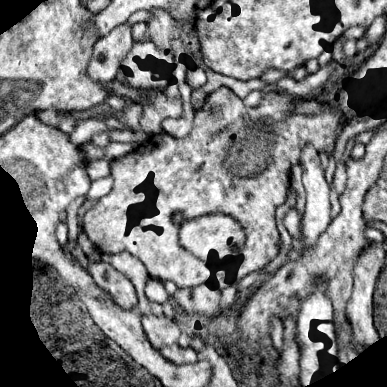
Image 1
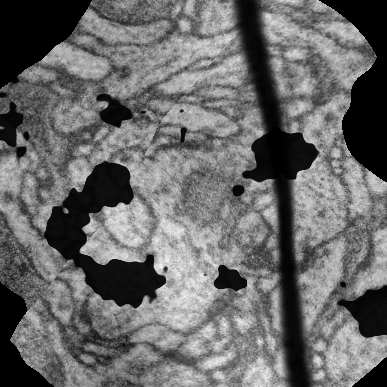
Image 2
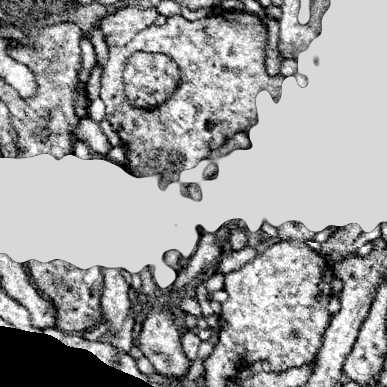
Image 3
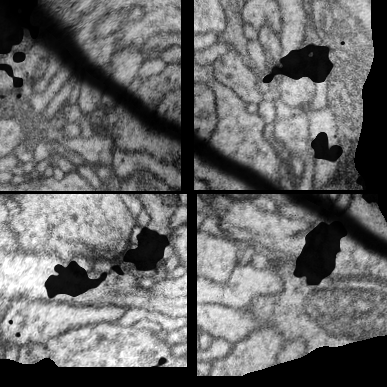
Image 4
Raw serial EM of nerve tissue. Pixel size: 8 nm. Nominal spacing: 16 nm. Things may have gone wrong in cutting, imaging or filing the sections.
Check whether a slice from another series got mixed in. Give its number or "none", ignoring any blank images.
none

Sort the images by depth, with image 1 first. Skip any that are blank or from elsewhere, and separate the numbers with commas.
1, 2, 3, 4

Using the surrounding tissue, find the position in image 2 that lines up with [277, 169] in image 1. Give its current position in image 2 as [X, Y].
[193, 158]

